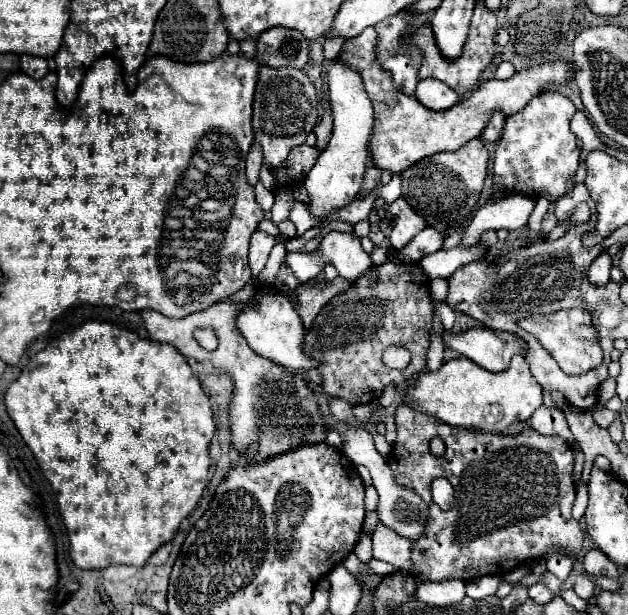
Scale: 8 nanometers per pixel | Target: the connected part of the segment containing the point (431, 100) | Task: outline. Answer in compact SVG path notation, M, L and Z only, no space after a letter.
M435 78L419 80L417 90L415 90L415 98L431 110L447 110L459 102L459 94Z

